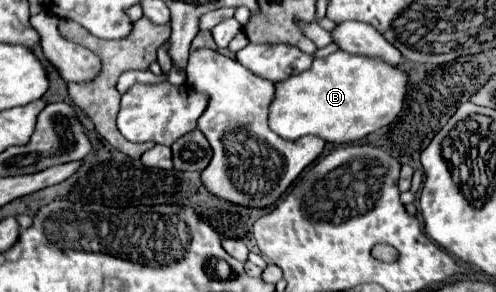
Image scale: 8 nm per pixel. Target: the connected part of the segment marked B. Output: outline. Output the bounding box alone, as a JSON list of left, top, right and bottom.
[268,50,406,144]

